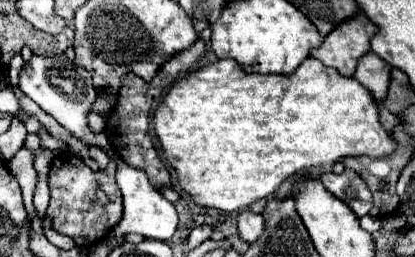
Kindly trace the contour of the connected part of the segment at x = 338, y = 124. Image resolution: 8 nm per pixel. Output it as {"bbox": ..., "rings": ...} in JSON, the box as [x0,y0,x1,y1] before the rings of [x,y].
{"bbox":[155,57,397,211],"rings":[[[307,57],[297,71],[289,73],[289,75],[273,75],[273,73],[247,73],[237,61],[233,59],[219,59],[215,63],[205,65],[199,71],[193,71],[191,75],[187,75],[183,81],[179,81],[175,87],[171,87],[171,91],[165,95],[163,103],[159,105],[159,109],[155,111],[155,133],[165,149],[167,161],[175,167],[177,177],[179,177],[179,185],[183,187],[183,191],[187,191],[189,195],[193,195],[195,203],[203,205],[203,207],[213,207],[219,211],[239,211],[249,207],[253,201],[263,199],[267,195],[271,195],[287,177],[301,173],[305,169],[311,167],[321,167],[321,165],[333,165],[345,157],[383,157],[393,153],[393,149],[397,149],[397,141],[393,141],[391,133],[383,129],[381,119],[379,119],[379,111],[381,111],[381,103],[375,101],[373,95],[369,95],[369,91],[355,79],[355,77],[341,77],[341,73],[337,73],[333,67],[325,67],[321,65],[321,61]]]}

